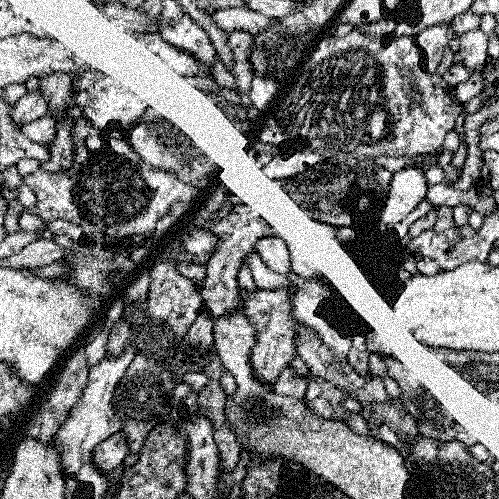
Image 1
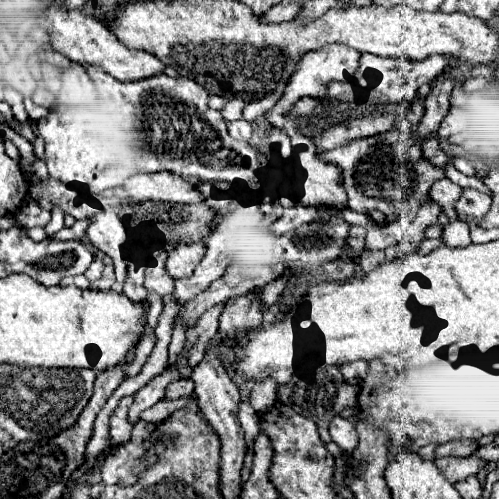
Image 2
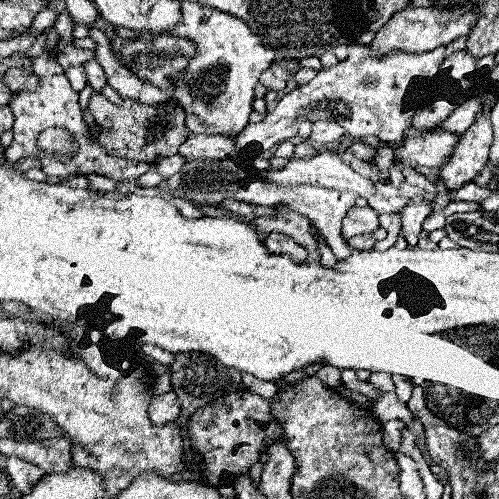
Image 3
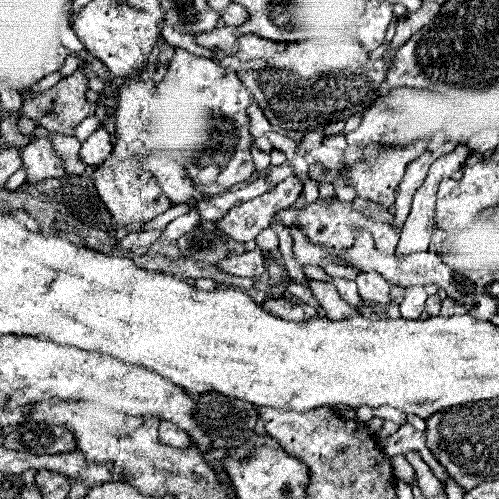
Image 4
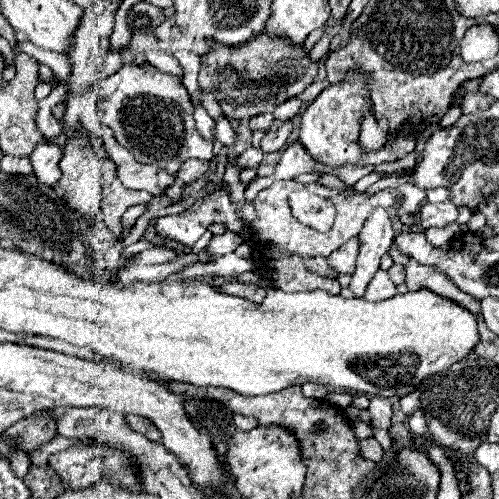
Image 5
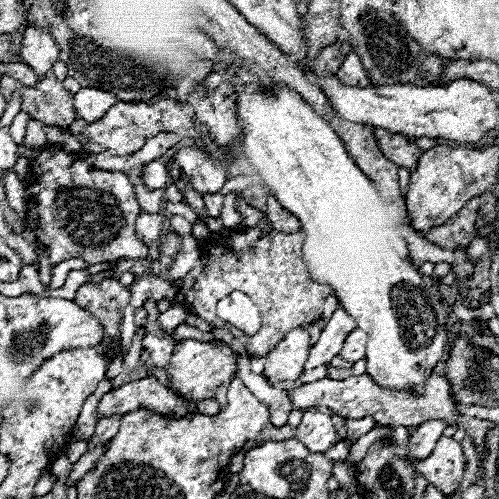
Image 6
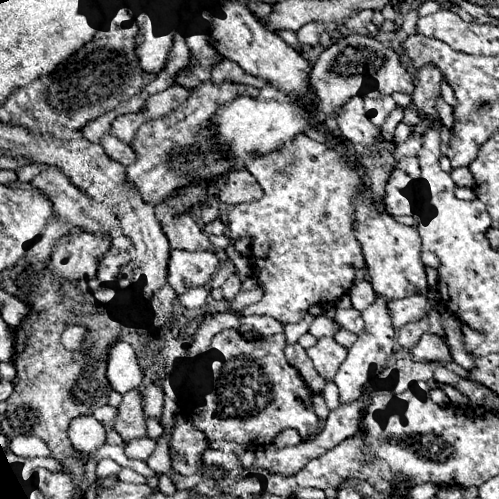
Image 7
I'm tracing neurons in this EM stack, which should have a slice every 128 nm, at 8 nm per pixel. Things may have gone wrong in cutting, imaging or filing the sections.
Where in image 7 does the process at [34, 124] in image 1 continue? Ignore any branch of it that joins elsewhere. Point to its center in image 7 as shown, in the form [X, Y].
[124, 372]

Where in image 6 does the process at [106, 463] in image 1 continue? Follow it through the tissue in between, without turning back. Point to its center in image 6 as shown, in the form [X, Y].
[353, 72]

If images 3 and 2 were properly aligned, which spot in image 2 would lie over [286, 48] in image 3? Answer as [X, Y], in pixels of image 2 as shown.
[260, 100]

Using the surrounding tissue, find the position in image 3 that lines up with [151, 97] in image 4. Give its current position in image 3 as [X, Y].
[146, 39]

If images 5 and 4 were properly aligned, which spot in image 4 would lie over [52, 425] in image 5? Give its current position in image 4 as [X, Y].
[75, 423]

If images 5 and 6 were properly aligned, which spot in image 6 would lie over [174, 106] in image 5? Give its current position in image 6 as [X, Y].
[86, 247]

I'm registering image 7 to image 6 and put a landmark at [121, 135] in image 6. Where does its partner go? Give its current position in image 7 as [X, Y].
[168, 350]

